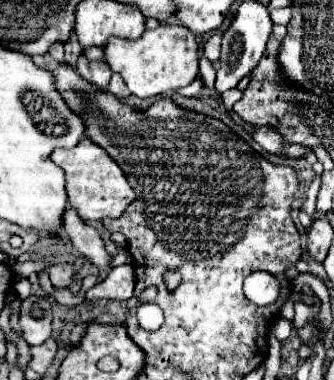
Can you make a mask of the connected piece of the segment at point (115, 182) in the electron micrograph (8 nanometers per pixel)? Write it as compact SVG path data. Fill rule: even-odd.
M83 139L71 149L55 149L51 153L51 159L65 171L69 205L79 213L83 221L101 221L105 217L115 219L135 199L135 193L119 165L105 153L105 149L89 139Z

